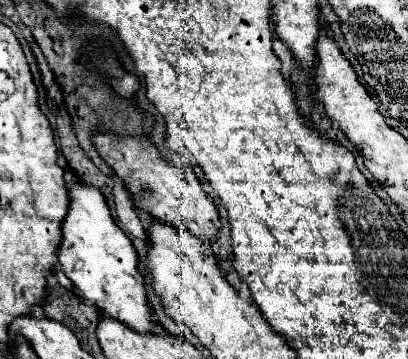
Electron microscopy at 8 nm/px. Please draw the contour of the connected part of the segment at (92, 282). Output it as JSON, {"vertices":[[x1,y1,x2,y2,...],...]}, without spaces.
{"vertices":[[76,183,70,191,70,201,58,249,64,275,74,283,78,295,94,303,106,317,124,323,132,331,154,333,154,319,144,287,146,281,138,269,138,253,128,235,114,223,102,193,86,183]]}

